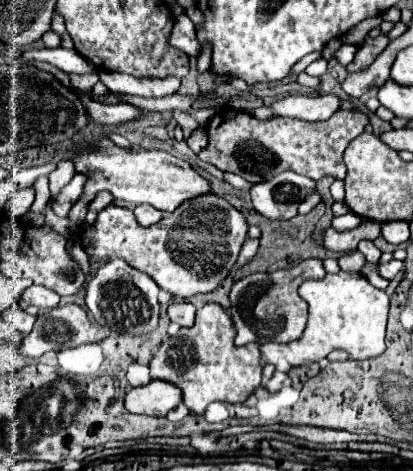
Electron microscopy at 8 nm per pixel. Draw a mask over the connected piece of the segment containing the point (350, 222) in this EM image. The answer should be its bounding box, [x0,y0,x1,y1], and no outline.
[332,213,360,231]

